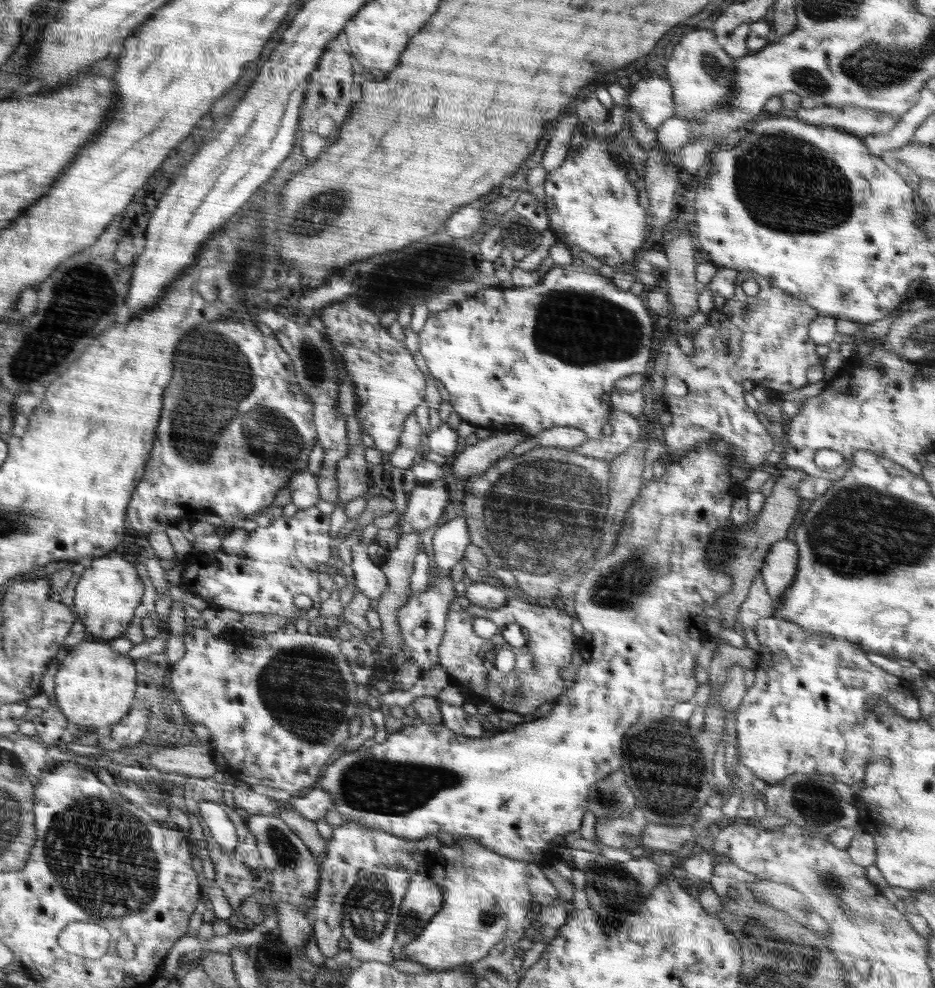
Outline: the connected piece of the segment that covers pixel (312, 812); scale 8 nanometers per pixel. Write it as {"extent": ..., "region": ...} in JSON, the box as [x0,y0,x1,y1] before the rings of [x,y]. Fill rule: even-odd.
{"extent":[285,787,332,821],"region":[[[315,787],[303,794],[285,800],[286,807],[292,807],[304,815],[308,820],[317,821],[326,816],[328,810],[332,810],[332,797],[320,787]]]}

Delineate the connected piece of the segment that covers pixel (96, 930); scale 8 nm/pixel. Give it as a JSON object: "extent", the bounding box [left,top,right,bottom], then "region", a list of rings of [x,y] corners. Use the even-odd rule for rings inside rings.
{"extent":[59,920,111,960],"region":[[[76,920],[59,936],[59,944],[66,952],[79,959],[98,960],[102,958],[111,942],[111,935],[101,923]]]}

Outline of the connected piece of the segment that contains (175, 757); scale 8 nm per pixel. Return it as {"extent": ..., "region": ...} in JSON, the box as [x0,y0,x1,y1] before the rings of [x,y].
{"extent":[148,745,214,777],"region":[[[165,745],[148,756],[148,768],[160,777],[173,774],[188,774],[188,776],[214,776],[214,754],[208,746],[174,746]]]}

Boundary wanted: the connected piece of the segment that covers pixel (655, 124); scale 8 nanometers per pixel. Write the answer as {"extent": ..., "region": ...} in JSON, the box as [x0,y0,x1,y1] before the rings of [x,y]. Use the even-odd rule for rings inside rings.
{"extent":[628,76,674,131],"region":[[[666,76],[638,82],[628,93],[628,108],[640,116],[646,128],[654,131],[674,116],[674,94]]]}

